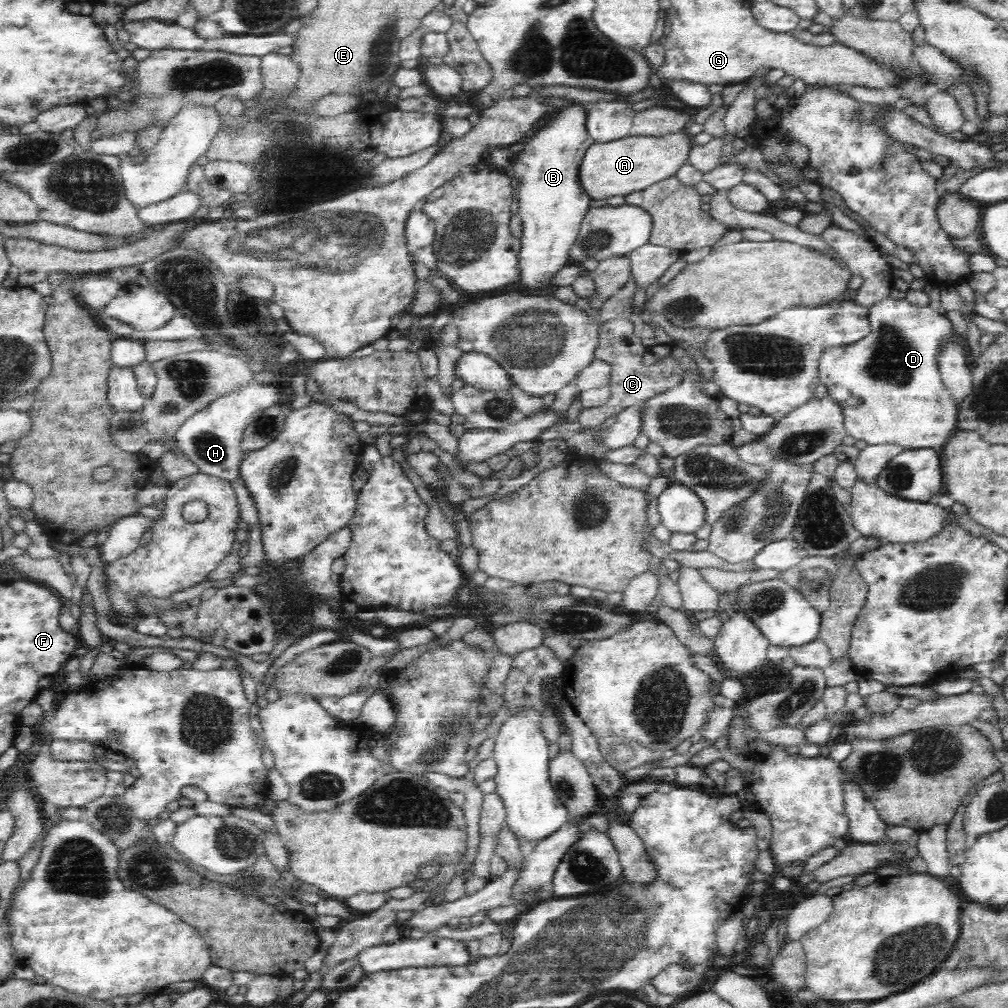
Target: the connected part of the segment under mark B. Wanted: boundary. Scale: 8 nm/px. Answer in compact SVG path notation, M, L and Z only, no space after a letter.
M572 104L554 110L558 114L552 114L549 124L545 128L536 132L528 142L524 143L524 148L513 156L514 177L519 182L519 217L522 223L522 234L519 238L521 247L519 250L520 264L518 284L522 286L522 291L528 293L538 293L548 290L552 286L552 276L558 270L570 263L569 250L579 232L581 222L585 214L589 211L591 198L583 191L579 185L579 166L585 155L585 150L595 142L590 138L586 129L588 110L582 105Z

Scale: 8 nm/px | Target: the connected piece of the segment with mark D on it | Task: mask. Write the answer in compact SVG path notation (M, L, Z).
M886 296L886 298L882 299L880 302L874 303L869 308L868 314L871 328L870 334L867 334L864 338L860 338L860 340L854 342L854 344L842 344L842 346L826 348L826 350L822 352L822 356L820 356L820 361L818 362L819 381L826 386L827 394L834 398L834 401L838 402L838 405L842 407L846 434L852 436L852 438L856 438L856 440L864 440L864 442L870 446L896 444L902 447L902 450L934 449L938 451L938 453L941 453L943 446L950 440L952 434L958 430L958 405L956 405L954 399L950 397L950 393L941 379L937 363L939 350L943 347L948 337L954 336L952 323L944 316L943 311L933 309L929 306L914 306L913 303L908 302L905 298L895 299L890 296Z

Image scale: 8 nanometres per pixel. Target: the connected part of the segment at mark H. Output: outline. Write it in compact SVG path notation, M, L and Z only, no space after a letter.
M250 380L246 386L216 398L206 408L187 418L175 434L176 445L186 458L200 469L201 474L214 476L232 484L239 478L239 469L245 457L240 442L246 425L267 408L278 404L278 397L278 389L272 383Z

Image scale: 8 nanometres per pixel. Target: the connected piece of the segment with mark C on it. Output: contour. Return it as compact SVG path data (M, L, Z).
M613 318L605 322L598 333L598 346L594 351L594 358L607 362L611 366L611 379L609 382L610 398L606 404L596 408L582 409L578 414L578 424L582 426L600 427L611 416L620 414L633 405L643 405L654 395L680 384L682 368L678 361L666 356L657 364L646 366L643 356L646 354L648 343L634 335L632 322L627 318Z

